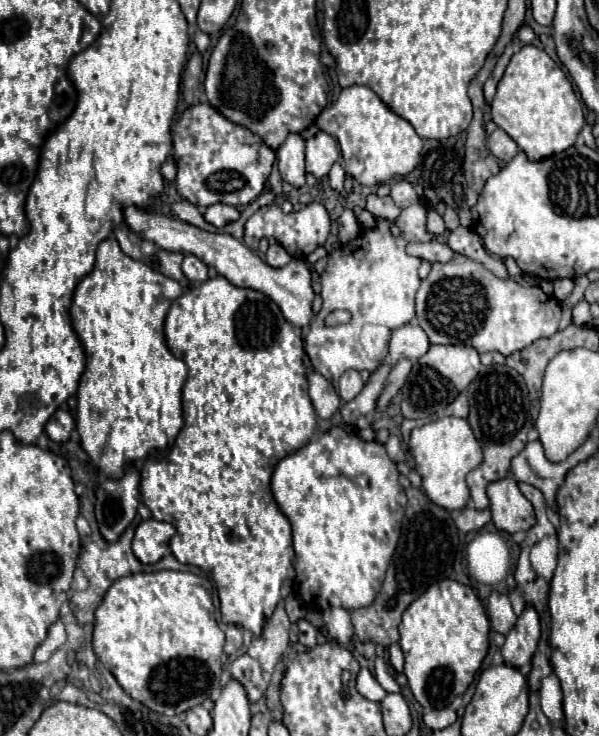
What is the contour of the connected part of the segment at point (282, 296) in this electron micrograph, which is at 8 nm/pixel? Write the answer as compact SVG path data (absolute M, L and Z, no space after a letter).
M127 206L127 208L123 208L123 218L125 218L127 228L139 240L149 240L159 250L193 254L199 260L203 260L207 266L213 266L231 284L241 286L241 288L253 288L253 290L259 290L259 292L267 294L271 300L275 300L279 304L283 316L291 324L297 324L299 328L303 328L313 320L313 298L315 298L315 294L313 294L313 288L311 288L311 274L309 274L307 266L303 264L303 260L293 258L283 268L271 268L265 260L261 260L241 240L237 240L229 234L205 232L201 228L195 228L193 224L187 224L183 220L175 220L173 216L165 216L157 210Z

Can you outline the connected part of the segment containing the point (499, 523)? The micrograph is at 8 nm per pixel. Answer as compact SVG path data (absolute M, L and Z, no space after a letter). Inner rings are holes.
M507 476L503 480L491 482L487 486L487 496L491 502L493 522L499 530L509 534L527 532L535 524L535 512L531 502L521 494L517 480Z

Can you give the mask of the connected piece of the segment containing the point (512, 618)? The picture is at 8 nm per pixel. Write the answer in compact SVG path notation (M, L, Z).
M491 592L489 596L489 618L491 618L491 628L499 634L507 634L513 624L517 622L517 616L511 608L511 602L505 594Z

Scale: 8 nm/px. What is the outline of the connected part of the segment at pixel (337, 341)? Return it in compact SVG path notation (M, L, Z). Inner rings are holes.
M413 204L403 208L401 216L395 220L395 224L403 230L401 238L395 238L389 232L389 220L377 220L377 228L363 230L363 234L355 240L329 254L327 268L321 274L323 306L311 322L311 330L305 338L305 352L311 358L315 372L323 374L329 382L335 384L347 368L355 368L357 372L375 372L375 368L387 360L391 332L415 318L415 294L421 282L417 268L421 260L409 256L405 246L409 242L429 242L435 238L427 232L425 218L427 208ZM337 308L347 310L351 320L339 326L325 326L325 316Z

